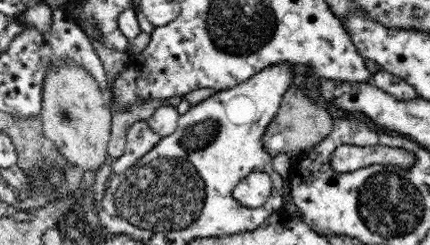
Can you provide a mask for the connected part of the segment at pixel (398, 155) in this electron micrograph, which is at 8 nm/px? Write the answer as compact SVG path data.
M341 145L330 156L331 169L338 173L356 171L370 164L395 165L408 171L414 167L414 154L397 147Z

